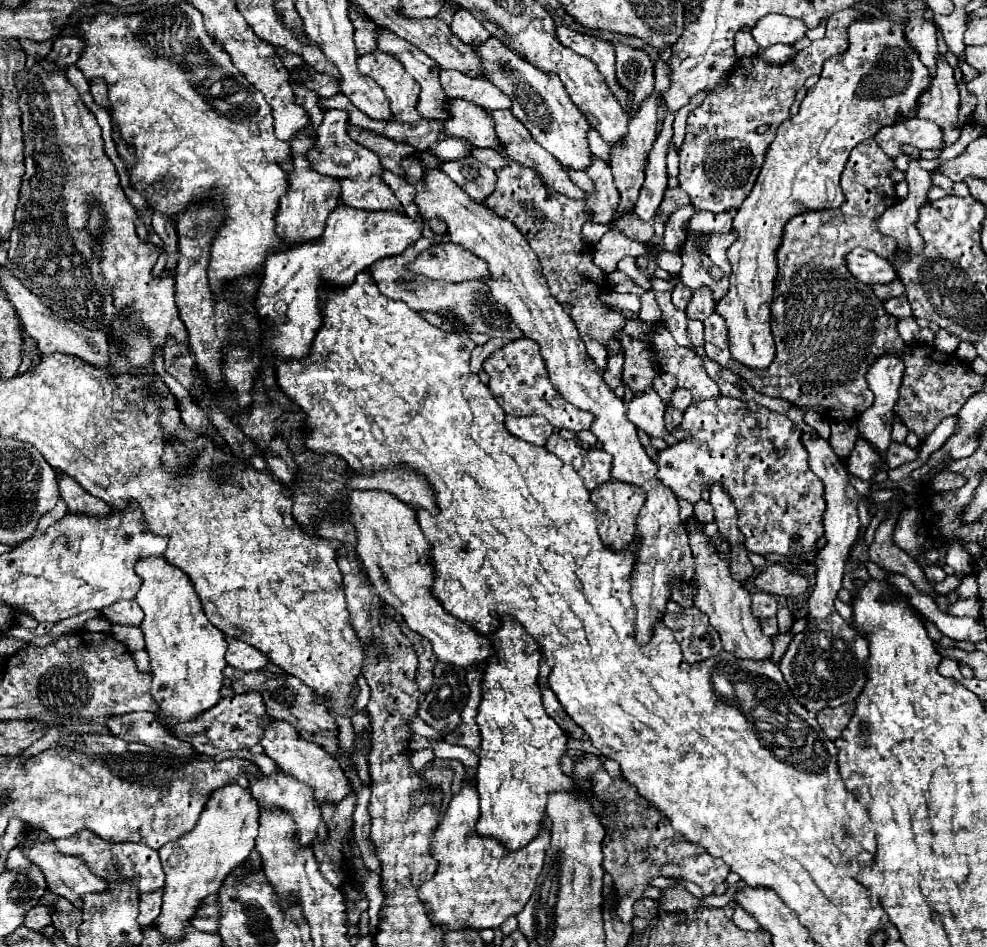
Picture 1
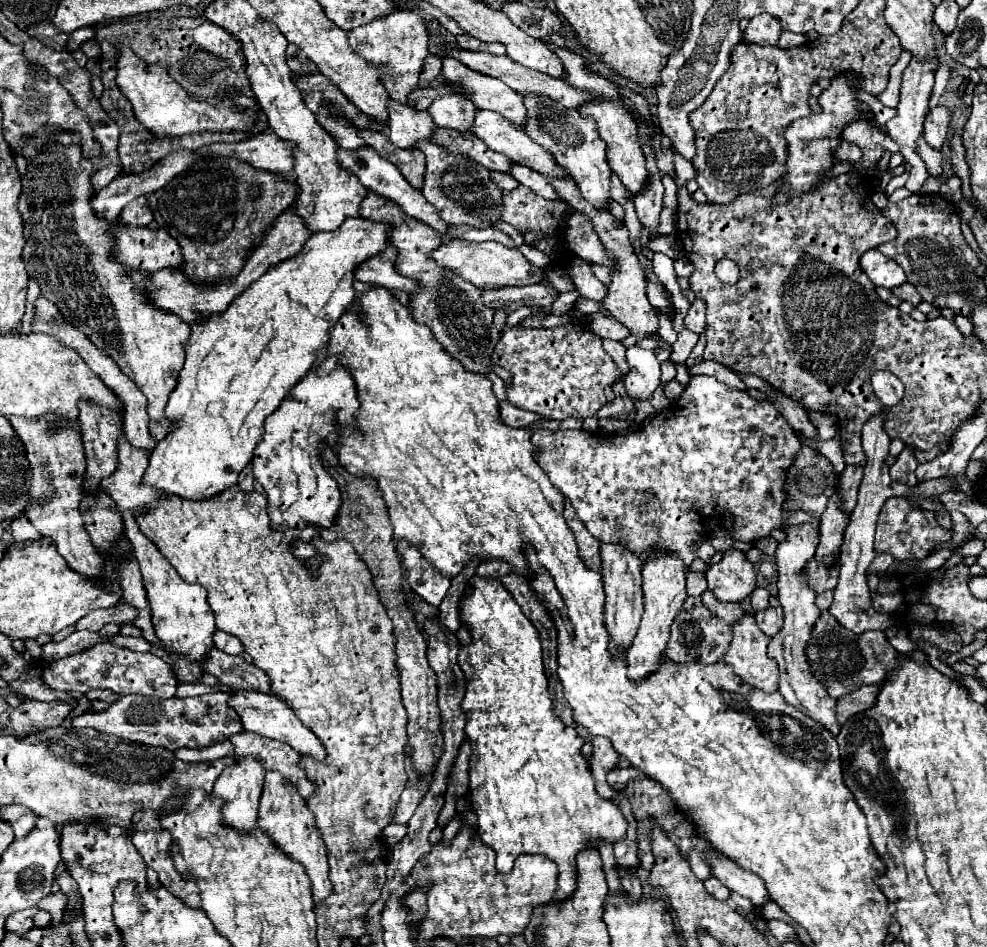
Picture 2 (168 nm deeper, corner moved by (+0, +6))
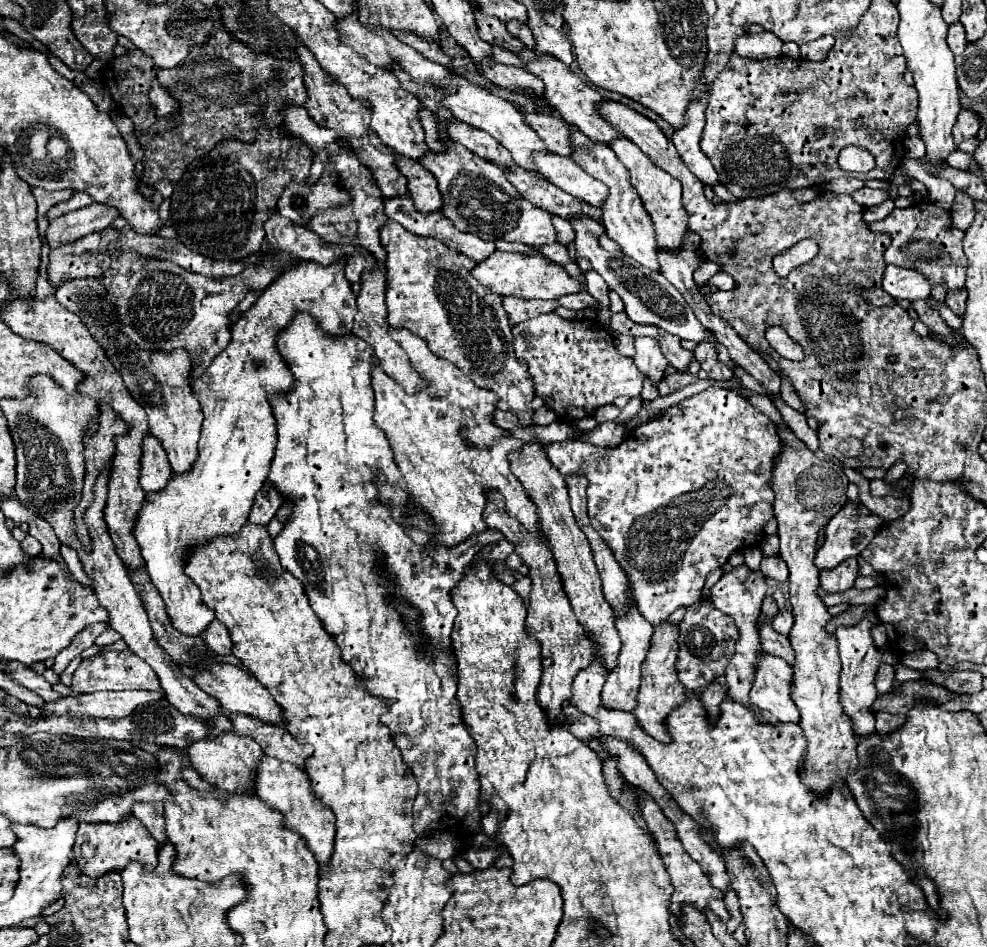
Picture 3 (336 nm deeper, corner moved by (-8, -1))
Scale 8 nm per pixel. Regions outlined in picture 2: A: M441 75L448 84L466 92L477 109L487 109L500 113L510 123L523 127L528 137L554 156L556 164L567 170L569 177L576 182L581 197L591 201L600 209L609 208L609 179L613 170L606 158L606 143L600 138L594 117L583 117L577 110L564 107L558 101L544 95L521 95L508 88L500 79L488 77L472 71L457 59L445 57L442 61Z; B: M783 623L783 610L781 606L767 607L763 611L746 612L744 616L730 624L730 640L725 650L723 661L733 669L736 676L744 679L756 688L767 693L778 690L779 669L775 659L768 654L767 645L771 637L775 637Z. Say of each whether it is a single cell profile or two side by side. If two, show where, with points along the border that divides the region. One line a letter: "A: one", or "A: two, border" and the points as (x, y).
A: two, border (523, 96), (522, 104), (526, 111), (523, 128)
B: two, border (754, 613), (755, 623), (770, 638)

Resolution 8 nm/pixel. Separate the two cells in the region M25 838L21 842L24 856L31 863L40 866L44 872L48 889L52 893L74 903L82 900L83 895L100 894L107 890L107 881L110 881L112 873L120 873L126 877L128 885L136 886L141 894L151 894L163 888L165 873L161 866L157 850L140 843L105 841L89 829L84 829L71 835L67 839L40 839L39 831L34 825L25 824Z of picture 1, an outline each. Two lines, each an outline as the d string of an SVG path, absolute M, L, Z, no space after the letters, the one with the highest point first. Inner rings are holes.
M25 824L25 838L21 842L23 846L24 856L28 858L31 863L40 866L41 871L44 872L46 882L48 882L48 889L52 893L63 897L65 900L74 903L75 901L82 900L83 895L87 894L100 894L100 892L107 890L107 881L102 878L97 878L93 872L85 866L85 862L77 856L67 855L57 850L56 844L53 839L43 841L40 839L39 831L34 825Z
M89 829L79 831L67 839L56 839L54 840L54 844L56 844L57 850L60 850L62 853L81 858L85 862L85 866L88 866L89 870L93 872L93 875L97 875L97 878L110 881L112 877L108 875L120 873L122 877L128 879L126 883L136 886L141 894L151 894L151 892L163 888L165 884L165 873L161 866L159 854L157 854L157 850L147 847L147 845L131 842L114 843L105 841L105 839L93 834Z

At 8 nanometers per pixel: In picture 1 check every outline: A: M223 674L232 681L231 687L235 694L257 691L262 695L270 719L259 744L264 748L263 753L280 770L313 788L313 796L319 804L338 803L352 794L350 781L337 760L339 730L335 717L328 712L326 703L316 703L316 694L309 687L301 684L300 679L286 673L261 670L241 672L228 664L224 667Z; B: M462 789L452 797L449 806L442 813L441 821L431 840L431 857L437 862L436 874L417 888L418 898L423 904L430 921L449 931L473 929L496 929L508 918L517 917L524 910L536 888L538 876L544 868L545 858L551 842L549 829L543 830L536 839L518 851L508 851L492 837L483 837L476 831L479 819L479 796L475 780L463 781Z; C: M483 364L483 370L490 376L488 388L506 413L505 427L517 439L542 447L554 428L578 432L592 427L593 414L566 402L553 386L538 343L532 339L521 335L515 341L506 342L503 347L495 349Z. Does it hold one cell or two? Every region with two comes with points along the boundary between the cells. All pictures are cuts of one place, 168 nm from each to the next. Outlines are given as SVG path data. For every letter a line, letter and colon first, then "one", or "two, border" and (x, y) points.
A: two, border (270, 718), (289, 722), (303, 738), (317, 742), (336, 758)
B: one
C: two, border (506, 415), (540, 415), (554, 427)

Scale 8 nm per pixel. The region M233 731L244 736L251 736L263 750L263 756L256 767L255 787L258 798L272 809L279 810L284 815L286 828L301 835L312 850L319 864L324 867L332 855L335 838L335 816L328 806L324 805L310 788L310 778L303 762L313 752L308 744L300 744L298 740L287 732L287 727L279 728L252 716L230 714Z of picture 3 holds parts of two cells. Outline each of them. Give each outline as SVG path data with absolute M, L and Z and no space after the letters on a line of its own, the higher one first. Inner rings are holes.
M230 714L233 731L244 736L251 736L261 746L263 755L272 756L283 762L303 765L306 757L313 752L308 744L300 744L298 740L287 732L287 727L279 728L252 716Z
M263 755L256 767L255 787L258 798L272 809L284 815L286 828L301 835L312 850L319 864L324 867L332 855L335 838L335 816L328 806L324 805L310 788L310 778L305 765L283 762L272 756Z

